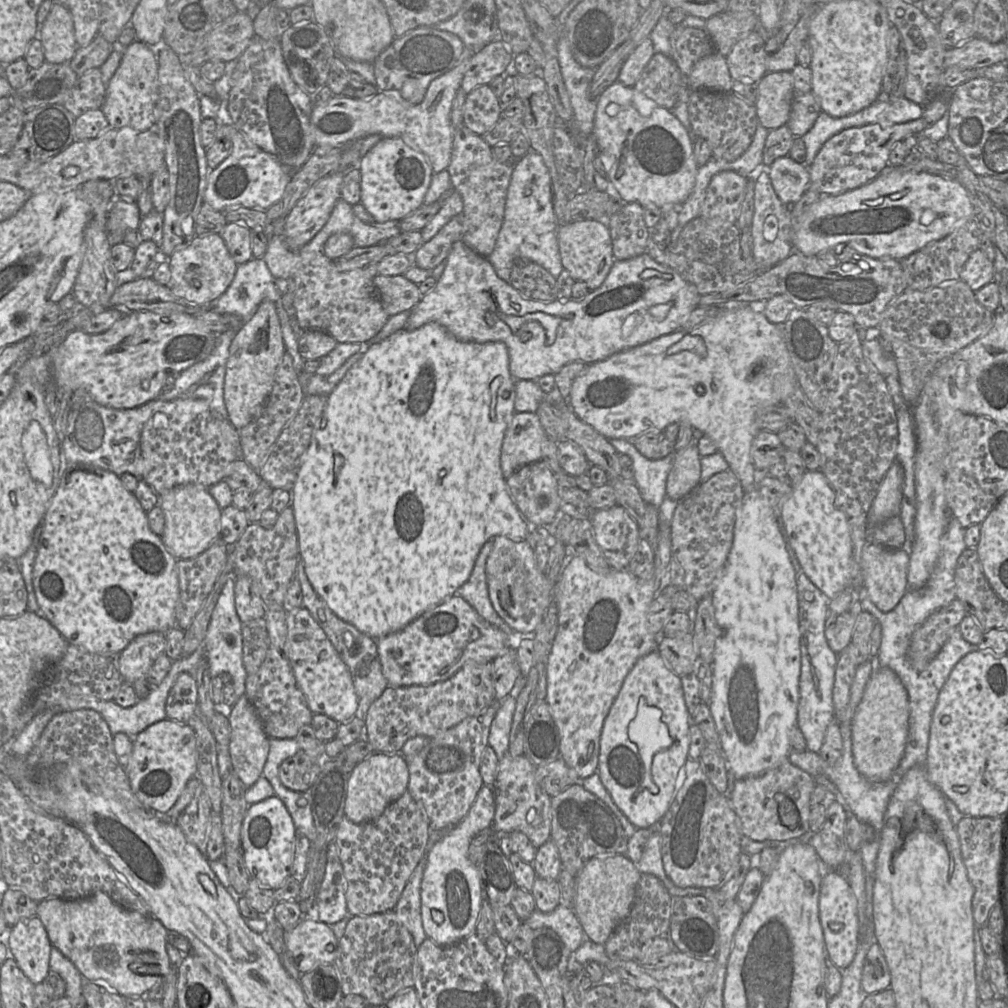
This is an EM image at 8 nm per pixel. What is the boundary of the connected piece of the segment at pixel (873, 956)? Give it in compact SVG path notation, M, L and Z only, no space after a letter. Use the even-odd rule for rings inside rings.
M873 942L864 960L861 987L866 994L890 988L890 969L880 945Z

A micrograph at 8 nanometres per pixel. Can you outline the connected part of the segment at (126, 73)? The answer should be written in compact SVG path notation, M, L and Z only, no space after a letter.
M135 40L123 49L120 65L106 85L105 99L101 110L110 128L129 128L143 132L155 124L154 108L159 100L156 89L158 73L157 51Z

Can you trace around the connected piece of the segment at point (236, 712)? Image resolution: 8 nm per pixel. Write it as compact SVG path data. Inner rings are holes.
M245 694L240 696L238 701L233 705L228 719L231 726L229 752L233 770L245 787L249 788L263 776L263 768L270 749L270 738L267 736L254 706Z

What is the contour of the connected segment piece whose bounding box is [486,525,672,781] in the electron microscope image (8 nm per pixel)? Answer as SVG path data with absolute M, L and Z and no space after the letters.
M660 525L658 537L655 543L655 572L651 579L641 580L633 576L628 570L611 569L608 572L599 572L592 569L587 562L580 556L570 556L565 567L560 573L559 579L556 583L551 582L547 576L538 568L535 553L529 543L525 540L514 541L505 536L497 536L494 538L494 547L486 561L486 581L488 586L488 593L491 604L497 614L505 621L505 623L517 634L526 634L535 632L539 623L543 619L544 613L552 602L557 606L558 614L558 629L553 641L551 650L549 652L547 663L545 667L546 672L546 702L550 708L552 718L557 726L559 732L559 757L573 770L579 781L597 773L598 759L600 752L600 735L604 720L607 717L609 710L617 697L623 681L629 671L639 658L650 653L656 649L659 637L652 633L647 626L647 611L655 597L655 592L659 588L660 581L665 574L666 568L669 566L672 558L672 545L671 545L671 529L670 525Z

